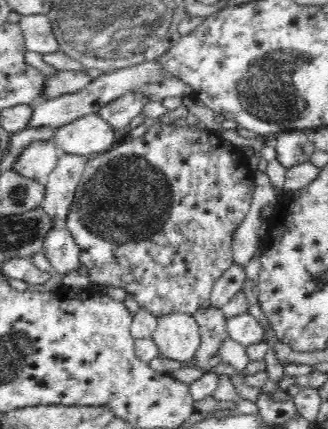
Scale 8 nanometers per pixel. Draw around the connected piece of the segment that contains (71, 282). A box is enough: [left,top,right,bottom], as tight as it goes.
[42,225,93,291]

